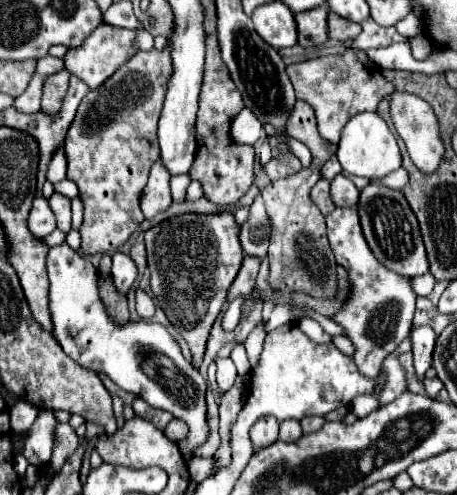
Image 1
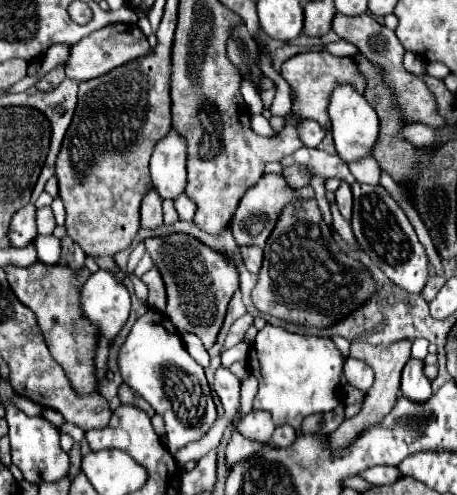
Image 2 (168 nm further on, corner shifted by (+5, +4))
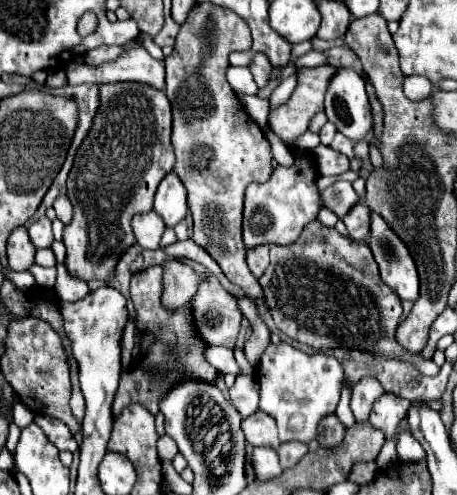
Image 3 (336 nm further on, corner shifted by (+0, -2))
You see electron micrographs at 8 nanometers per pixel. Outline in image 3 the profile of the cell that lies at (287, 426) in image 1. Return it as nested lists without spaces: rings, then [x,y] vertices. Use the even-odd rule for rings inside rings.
[[[291,440],[291,442],[283,442],[277,450],[279,460],[281,460],[281,468],[287,470],[291,466],[295,466],[295,462],[299,462],[299,458],[303,458],[303,454],[307,454],[307,444]]]

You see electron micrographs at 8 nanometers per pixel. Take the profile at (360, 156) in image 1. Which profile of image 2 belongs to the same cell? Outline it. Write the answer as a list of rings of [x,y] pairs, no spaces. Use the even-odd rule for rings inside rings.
[[[340,84],[338,88],[334,88],[334,92],[330,94],[328,116],[330,116],[332,136],[334,136],[338,156],[344,162],[352,162],[352,160],[366,156],[370,152],[370,148],[376,144],[378,116],[374,112],[374,108],[366,102],[366,98],[362,94],[358,94],[358,90],[352,84]]]

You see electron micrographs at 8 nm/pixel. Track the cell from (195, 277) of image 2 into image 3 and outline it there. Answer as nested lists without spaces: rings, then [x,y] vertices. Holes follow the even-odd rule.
[[[179,260],[183,264],[187,264],[189,268],[193,268],[195,274],[201,274],[203,280],[199,282],[199,288],[197,288],[197,294],[191,298],[191,314],[193,314],[193,326],[195,326],[195,332],[203,338],[203,342],[211,344],[211,346],[225,346],[225,348],[233,348],[235,346],[235,340],[237,340],[237,334],[239,334],[239,326],[241,326],[241,310],[239,310],[239,304],[237,304],[237,298],[233,294],[229,294],[221,284],[219,280],[209,272],[205,270],[201,264],[197,262],[191,262],[191,260]]]

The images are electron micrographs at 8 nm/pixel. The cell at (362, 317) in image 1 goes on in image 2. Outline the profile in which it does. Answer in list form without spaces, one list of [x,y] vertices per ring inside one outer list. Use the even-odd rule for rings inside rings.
[[[348,358],[346,364],[344,364],[344,374],[348,378],[348,384],[354,386],[356,390],[362,390],[362,392],[368,392],[368,388],[372,386],[374,382],[374,372],[368,364],[360,362],[360,360],[354,360],[354,358]]]

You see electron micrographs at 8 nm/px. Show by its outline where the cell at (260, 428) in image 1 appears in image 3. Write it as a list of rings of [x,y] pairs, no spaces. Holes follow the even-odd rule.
[[[257,410],[255,416],[245,418],[241,422],[241,430],[245,434],[247,444],[251,446],[265,446],[265,448],[279,448],[279,438],[277,438],[277,426],[275,420],[269,414],[263,414],[261,410]]]

